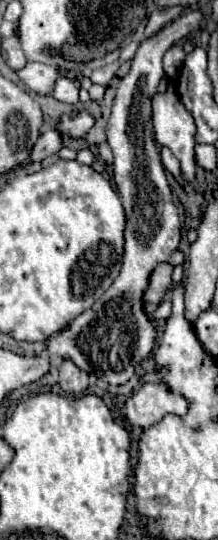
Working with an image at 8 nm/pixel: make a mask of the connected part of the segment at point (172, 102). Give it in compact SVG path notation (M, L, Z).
M175 92L155 94L151 98L153 136L167 146L181 162L187 180L195 178L195 122Z

